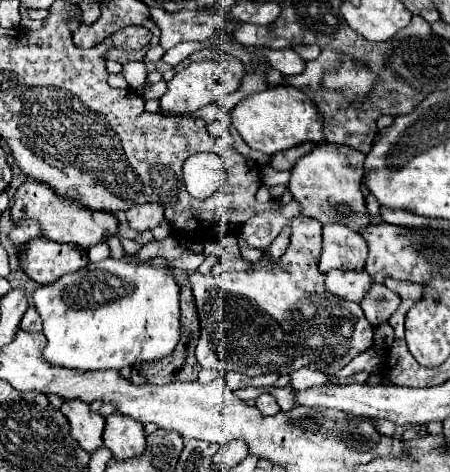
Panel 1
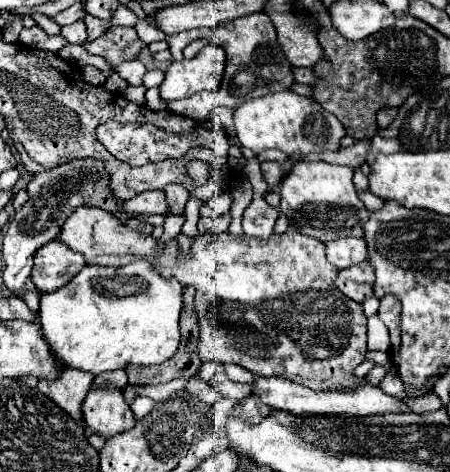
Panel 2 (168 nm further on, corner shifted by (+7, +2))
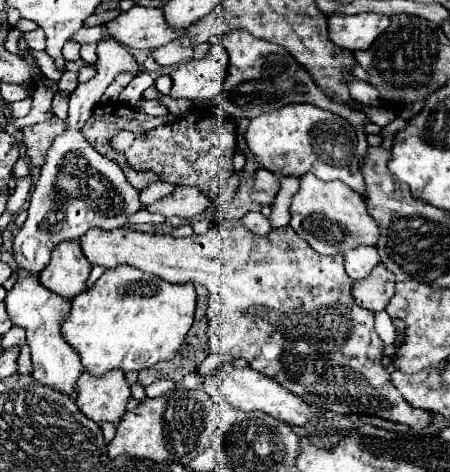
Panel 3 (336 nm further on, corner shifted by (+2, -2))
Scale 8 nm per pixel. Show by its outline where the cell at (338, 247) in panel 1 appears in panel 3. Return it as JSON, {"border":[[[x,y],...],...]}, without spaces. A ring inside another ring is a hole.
{"border":[[[356,247],[344,255],[346,273],[354,281],[368,277],[378,263],[380,263],[380,255],[378,255],[376,247]]]}

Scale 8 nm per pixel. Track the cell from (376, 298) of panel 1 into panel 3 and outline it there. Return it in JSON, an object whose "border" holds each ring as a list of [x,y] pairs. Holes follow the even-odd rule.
{"border":[[[386,311],[376,313],[376,331],[378,331],[378,335],[382,337],[382,341],[386,345],[392,345],[394,343],[396,331],[394,331],[394,325],[392,325],[392,317]]]}

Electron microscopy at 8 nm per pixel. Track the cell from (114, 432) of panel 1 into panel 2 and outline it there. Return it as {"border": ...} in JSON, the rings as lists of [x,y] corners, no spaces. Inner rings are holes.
{"border":[[[107,385],[89,391],[91,393],[89,397],[85,397],[83,403],[83,417],[87,421],[87,427],[91,427],[93,433],[109,439],[117,433],[133,429],[135,415],[131,407],[123,401],[121,389]]]}

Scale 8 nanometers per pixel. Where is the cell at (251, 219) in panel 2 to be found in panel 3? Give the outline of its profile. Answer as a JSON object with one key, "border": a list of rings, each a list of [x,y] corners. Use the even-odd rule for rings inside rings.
{"border":[[[254,211],[254,213],[246,213],[242,217],[242,223],[248,231],[256,233],[256,235],[268,235],[270,233],[270,221],[260,213],[260,211]]]}

